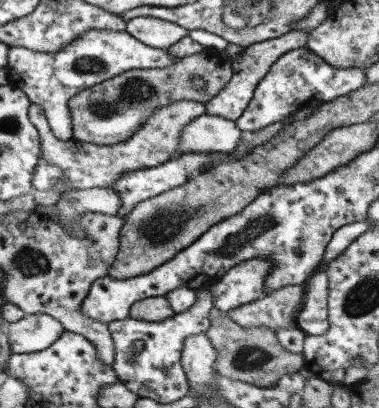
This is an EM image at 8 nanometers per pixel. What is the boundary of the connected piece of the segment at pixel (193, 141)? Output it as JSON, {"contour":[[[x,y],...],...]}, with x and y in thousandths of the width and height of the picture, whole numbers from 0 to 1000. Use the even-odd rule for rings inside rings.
{"contour":[[[541,277],[480,314],[470,377],[459,387],[488,375],[609,375],[636,343],[639,319],[623,297]]]}

